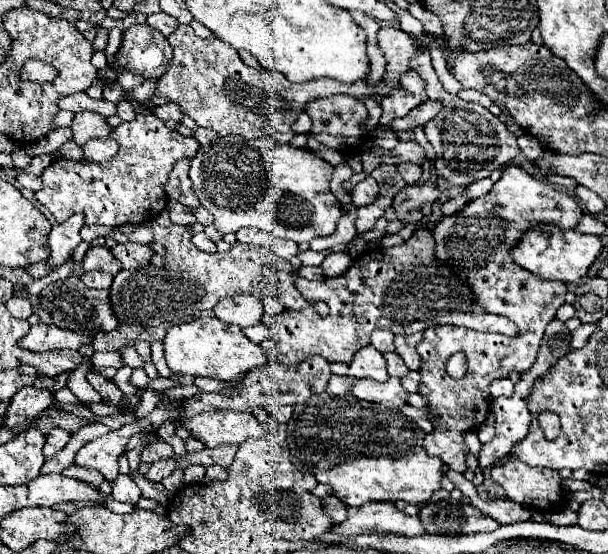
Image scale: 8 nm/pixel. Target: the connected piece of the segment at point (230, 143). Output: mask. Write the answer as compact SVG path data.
M226 136L226 138L216 138L214 142L198 148L196 158L192 158L190 162L190 180L192 180L192 190L200 200L200 206L214 216L214 226L220 234L236 232L242 226L252 226L278 238L286 238L298 244L308 244L318 236L334 234L336 224L342 216L340 202L330 192L332 170L334 166L318 158L308 148L280 144L272 138L248 140L244 136Z

